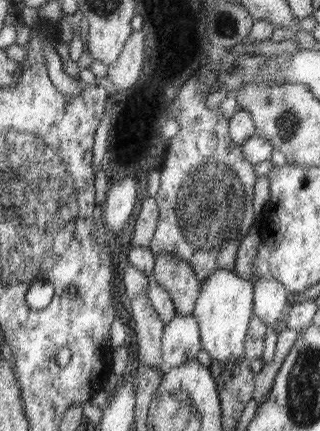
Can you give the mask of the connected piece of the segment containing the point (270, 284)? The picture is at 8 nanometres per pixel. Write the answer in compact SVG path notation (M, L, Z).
M269 276L255 286L255 315L269 328L276 327L285 305L288 289L277 278Z

